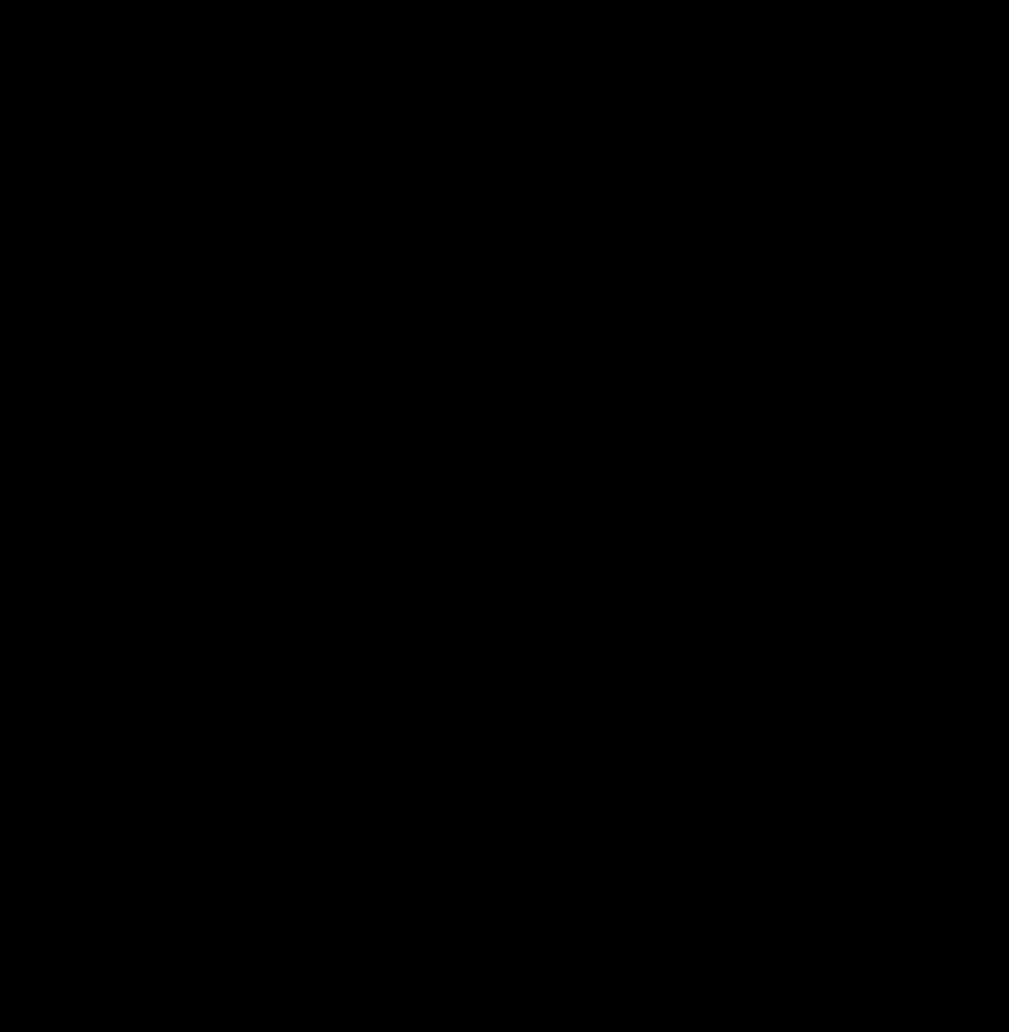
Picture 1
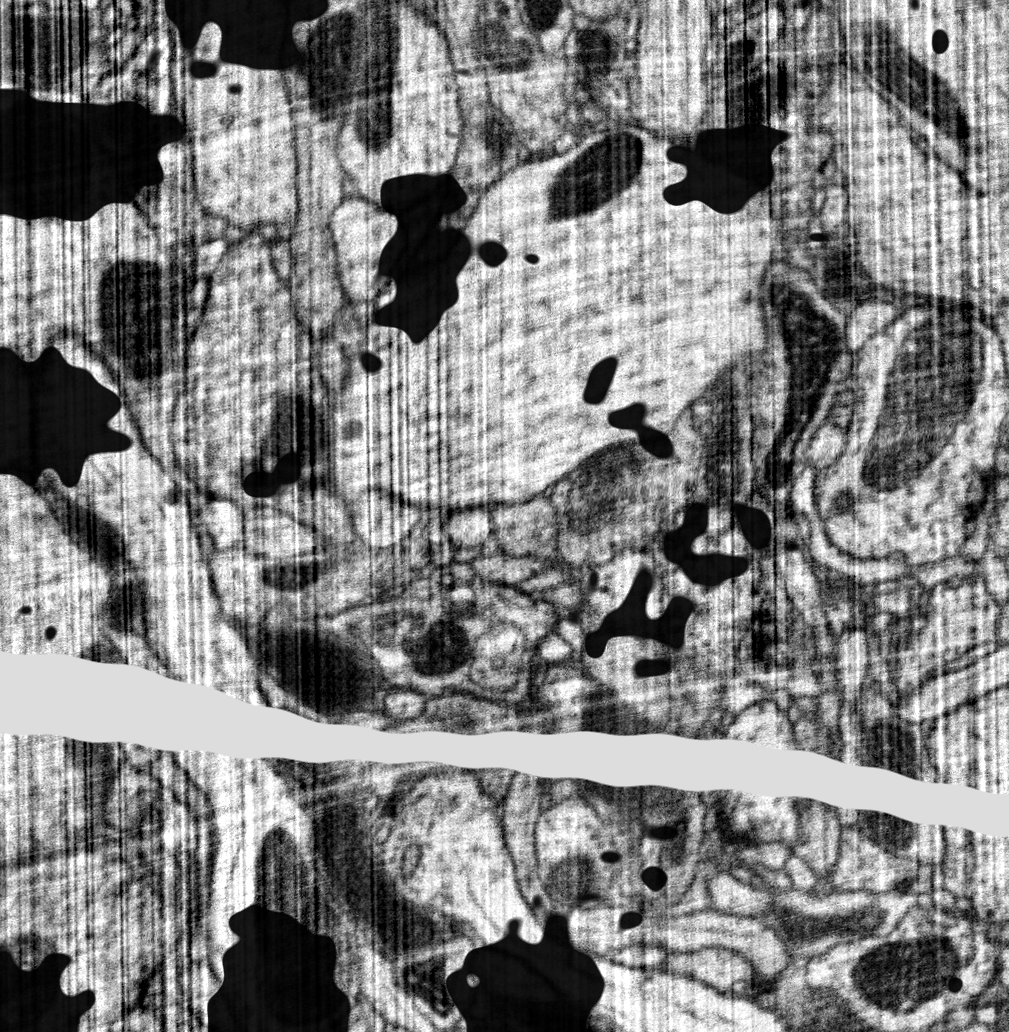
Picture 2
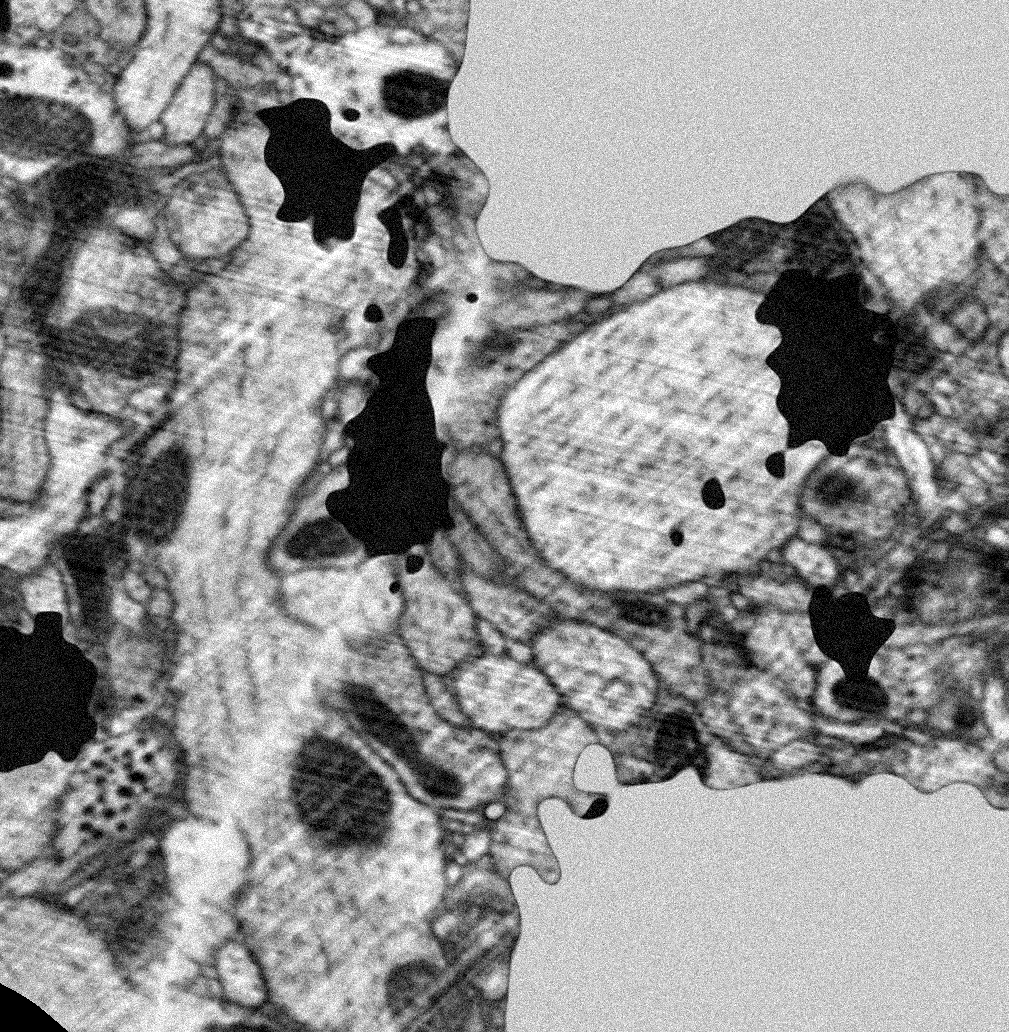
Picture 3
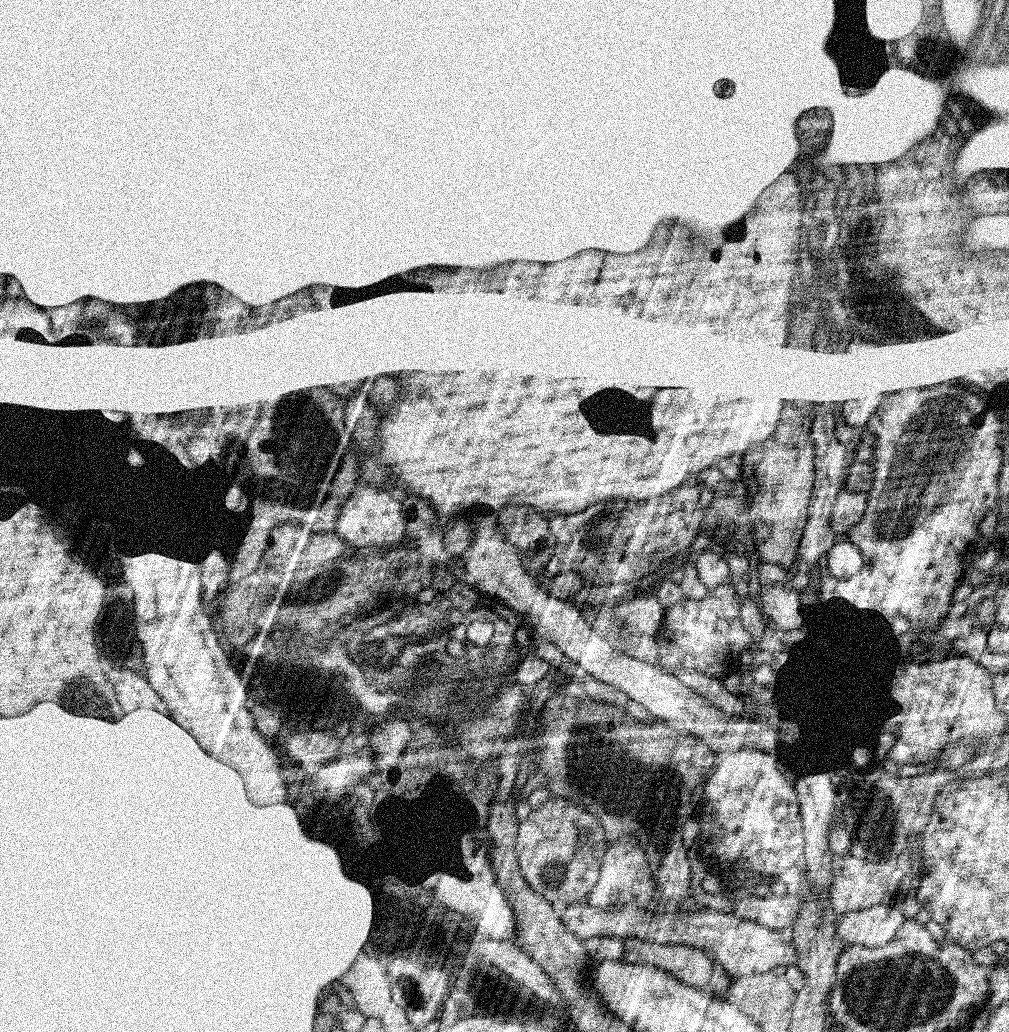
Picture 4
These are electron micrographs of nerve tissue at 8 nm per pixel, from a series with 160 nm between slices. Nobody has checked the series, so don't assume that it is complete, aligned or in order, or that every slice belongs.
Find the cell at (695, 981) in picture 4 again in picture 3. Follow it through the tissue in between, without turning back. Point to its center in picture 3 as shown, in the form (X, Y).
(183, 118)

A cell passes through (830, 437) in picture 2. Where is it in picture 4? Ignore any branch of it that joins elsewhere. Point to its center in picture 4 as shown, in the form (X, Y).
(847, 508)

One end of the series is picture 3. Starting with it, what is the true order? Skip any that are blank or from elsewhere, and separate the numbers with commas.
3, 4, 2

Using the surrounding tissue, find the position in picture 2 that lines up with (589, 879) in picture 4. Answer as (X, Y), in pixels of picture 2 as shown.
(604, 890)

